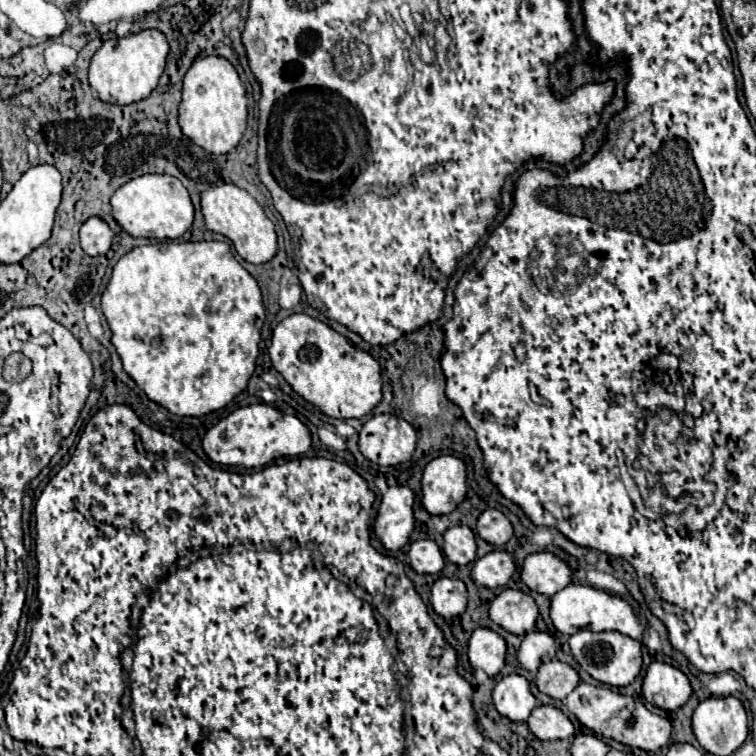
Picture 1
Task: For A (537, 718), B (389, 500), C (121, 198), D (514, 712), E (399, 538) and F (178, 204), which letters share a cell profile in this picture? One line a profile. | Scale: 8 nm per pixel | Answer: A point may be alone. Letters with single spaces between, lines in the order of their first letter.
A
B E
C F
D

